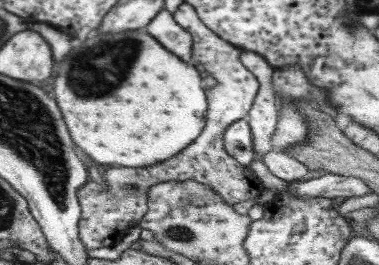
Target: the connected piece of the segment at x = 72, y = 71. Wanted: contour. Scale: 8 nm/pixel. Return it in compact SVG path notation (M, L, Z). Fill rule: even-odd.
M147 28L132 29L124 33L100 33L94 30L88 35L86 41L82 41L81 45L72 48L70 55L67 55L62 62L54 78L54 87L52 95L55 100L58 97L58 105L62 105L62 113L66 117L66 123L70 125L70 135L74 137L74 141L78 141L78 147L82 147L92 159L104 163L104 165L120 165L120 167L150 167L154 163L162 163L166 159L176 157L180 151L184 151L188 145L192 145L200 133L206 127L206 115L208 115L208 95L206 89L202 85L203 77L200 77L200 69L188 65L187 61L182 61L178 55L168 51L153 35L149 34Z

